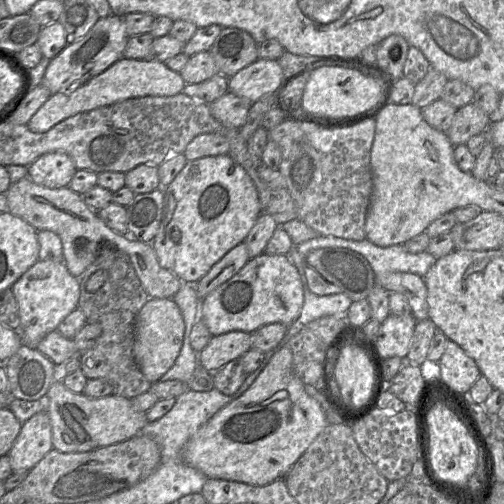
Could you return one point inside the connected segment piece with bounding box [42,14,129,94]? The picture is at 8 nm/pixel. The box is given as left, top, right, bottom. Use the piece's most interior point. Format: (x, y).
(104, 44)

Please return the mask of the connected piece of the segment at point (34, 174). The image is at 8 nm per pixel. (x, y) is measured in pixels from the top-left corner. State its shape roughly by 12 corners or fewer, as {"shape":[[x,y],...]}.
{"shape":[[63,152],[27,167],[27,177],[47,188],[69,187],[77,168]]}

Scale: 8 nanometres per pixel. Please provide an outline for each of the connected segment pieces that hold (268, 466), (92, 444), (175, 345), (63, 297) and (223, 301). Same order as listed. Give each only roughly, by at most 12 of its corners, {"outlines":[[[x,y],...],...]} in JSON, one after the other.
{"outlines":[[[282,343],[190,438],[208,478],[284,478],[328,424]],[[51,385],[53,448],[88,452],[126,441],[149,423],[117,395],[90,398]],[[172,298],[135,320],[134,357],[155,383],[180,354],[185,322]],[[38,260],[11,289],[22,343],[39,342],[78,307],[79,279]],[[262,253],[201,299],[212,336],[292,324],[304,291]]]}

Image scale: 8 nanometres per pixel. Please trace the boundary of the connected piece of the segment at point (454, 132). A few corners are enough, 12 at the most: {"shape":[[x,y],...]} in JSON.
{"shape":[[470,102],[446,134],[454,146],[485,132],[491,116]]}

